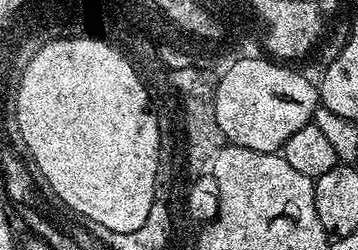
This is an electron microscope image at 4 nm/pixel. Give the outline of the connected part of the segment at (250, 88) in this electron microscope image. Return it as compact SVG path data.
M248 56L245 60L236 60L227 65L223 75L216 82L216 117L218 118L218 126L222 126L222 134L225 141L229 145L237 148L249 148L250 150L258 150L259 152L276 152L283 149L286 138L290 138L290 134L295 134L298 130L302 130L302 126L313 123L316 110L318 107L318 88L315 83L312 84L300 72L295 72L295 67L285 66L283 63L277 62L272 58L263 58L259 60L256 56Z

